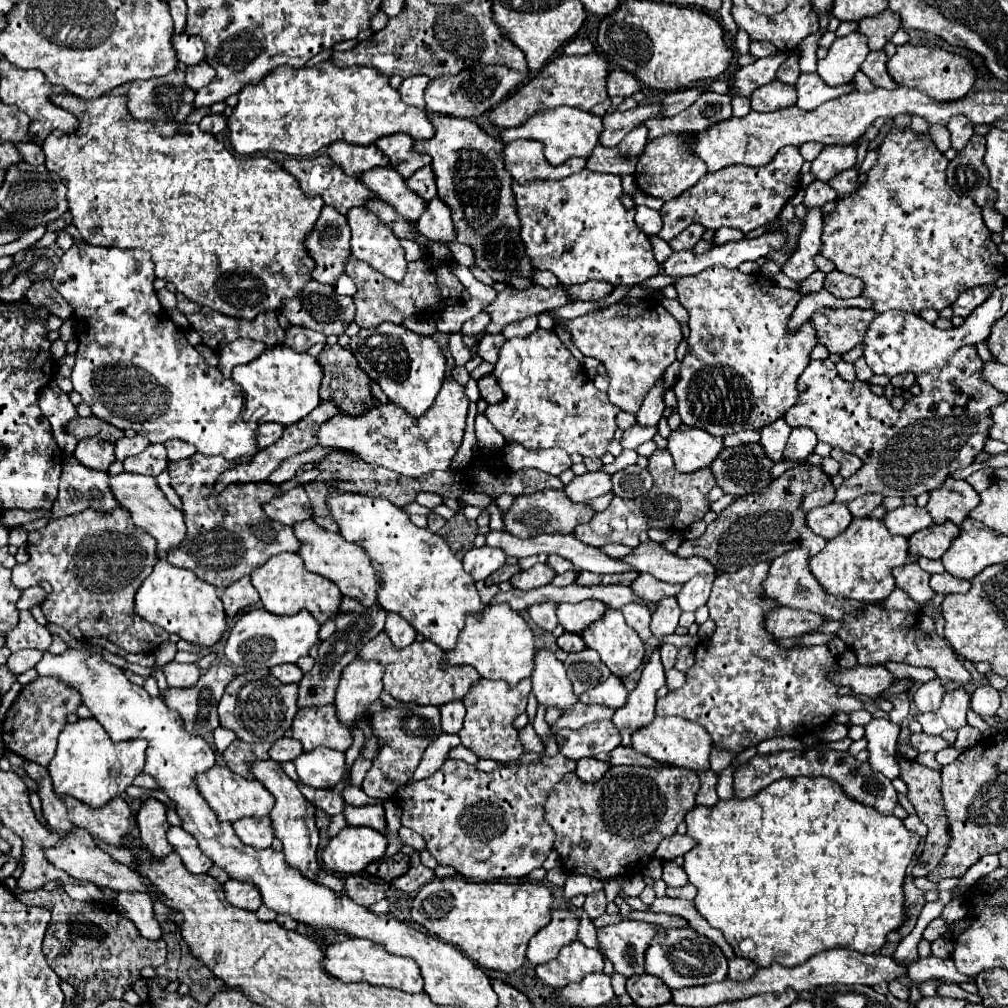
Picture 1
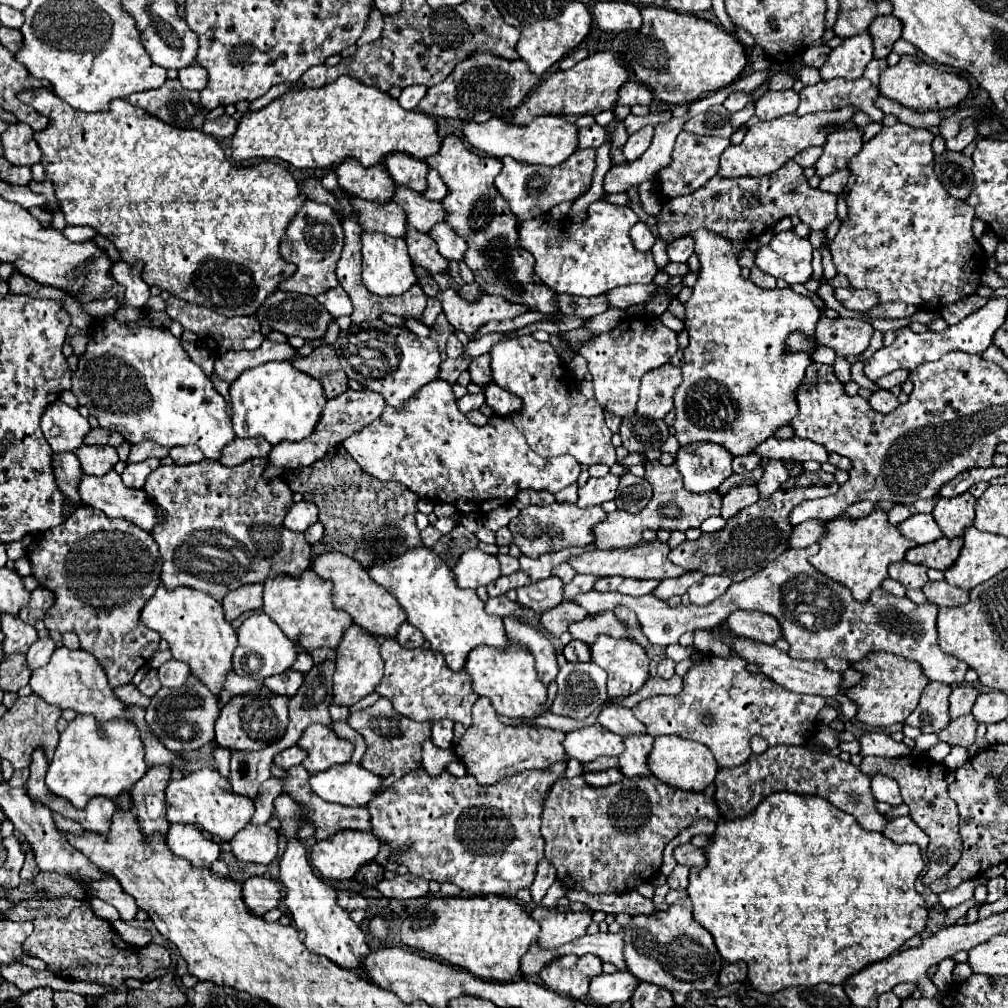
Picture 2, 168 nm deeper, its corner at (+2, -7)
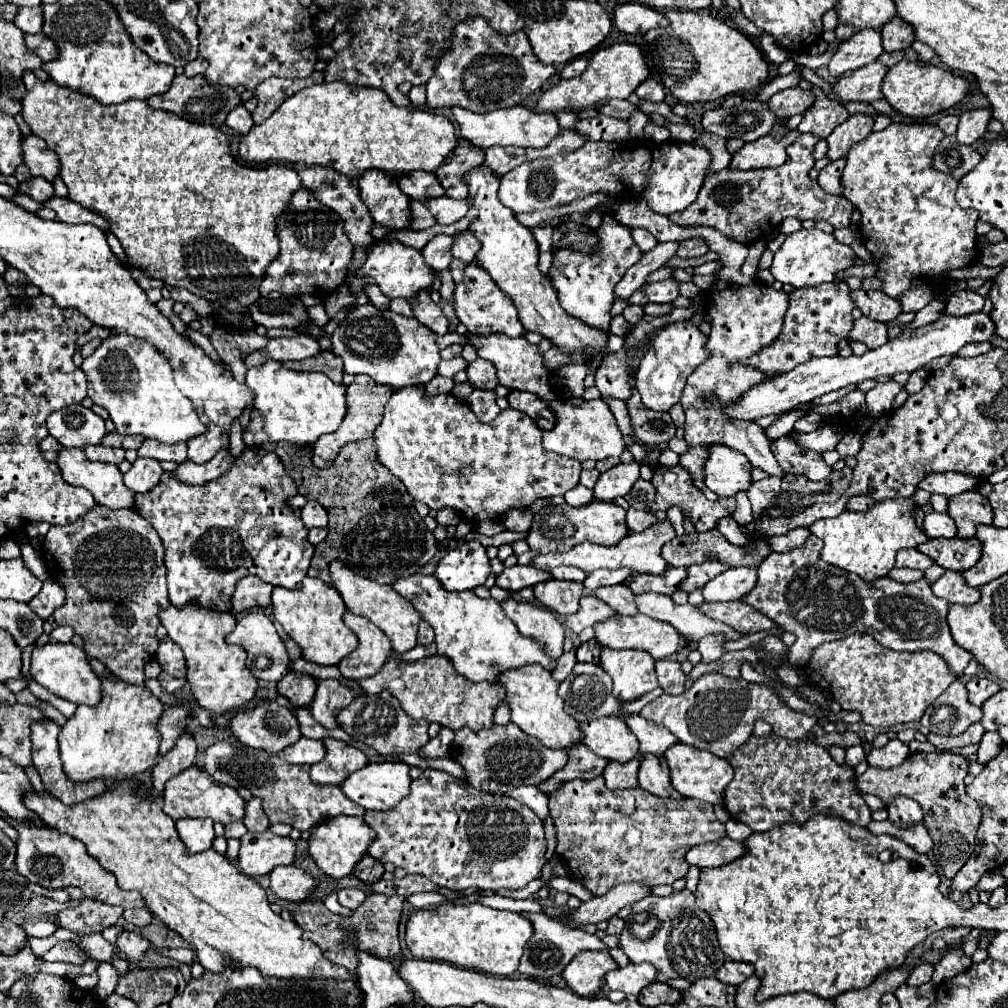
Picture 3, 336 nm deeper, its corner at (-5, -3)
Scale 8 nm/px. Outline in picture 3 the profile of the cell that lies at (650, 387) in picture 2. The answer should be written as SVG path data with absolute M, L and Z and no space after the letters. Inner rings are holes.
M689 318L681 320L681 322L667 324L651 340L651 346L645 352L645 356L641 358L637 376L635 376L645 408L655 410L655 412L669 412L669 408L679 402L687 376L709 358L705 344L707 344L707 336Z

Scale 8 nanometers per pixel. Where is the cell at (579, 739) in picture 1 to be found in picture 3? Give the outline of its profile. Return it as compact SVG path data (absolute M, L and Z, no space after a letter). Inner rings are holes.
M605 716L605 718L581 722L579 728L585 734L583 744L595 754L611 762L613 760L629 762L639 752L639 742L631 734L631 730L627 730L627 724L623 722L623 718Z

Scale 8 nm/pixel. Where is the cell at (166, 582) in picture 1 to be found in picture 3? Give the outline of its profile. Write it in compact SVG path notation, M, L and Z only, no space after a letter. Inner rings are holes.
M169 606L159 614L161 624L167 628L167 636L181 646L187 660L187 682L195 702L219 716L231 710L245 710L253 704L257 694L257 680L247 668L247 654L241 646L225 642L225 636L235 626L231 612L213 612L199 606L185 606L177 610Z

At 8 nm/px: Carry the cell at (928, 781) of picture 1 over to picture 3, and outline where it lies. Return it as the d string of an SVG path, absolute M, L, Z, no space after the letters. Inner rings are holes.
M969 726L957 738L930 733L927 735L927 741L935 746L933 752L913 752L911 756L905 758L903 764L889 768L889 770L869 766L867 772L861 778L857 778L857 786L861 786L863 792L875 794L877 798L881 798L881 802L885 806L889 806L891 798L907 796L923 808L925 826L935 844L933 856L935 856L937 864L943 868L943 874L947 878L953 878L957 874L957 870L973 854L977 828L983 818L981 806L965 794L963 778L969 774L969 760L965 756L957 754L957 748L980 742L979 732L971 732L971 730L973 728Z

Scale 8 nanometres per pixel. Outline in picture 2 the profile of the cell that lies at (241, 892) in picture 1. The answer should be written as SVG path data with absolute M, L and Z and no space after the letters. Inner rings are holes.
M254 876L240 882L240 886L242 886L244 904L248 906L252 914L264 916L268 910L278 906L280 886L274 880L264 878L264 876Z

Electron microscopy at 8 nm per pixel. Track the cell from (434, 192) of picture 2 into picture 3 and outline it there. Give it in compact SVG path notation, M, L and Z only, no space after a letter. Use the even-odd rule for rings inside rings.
M465 144L465 146L455 148L451 158L447 158L447 162L435 172L435 176L439 178L439 182L445 188L449 198L461 200L461 198L469 196L469 188L463 182L463 176L467 172L471 172L473 168L481 166L483 160L485 160L483 148L477 148L473 144Z

